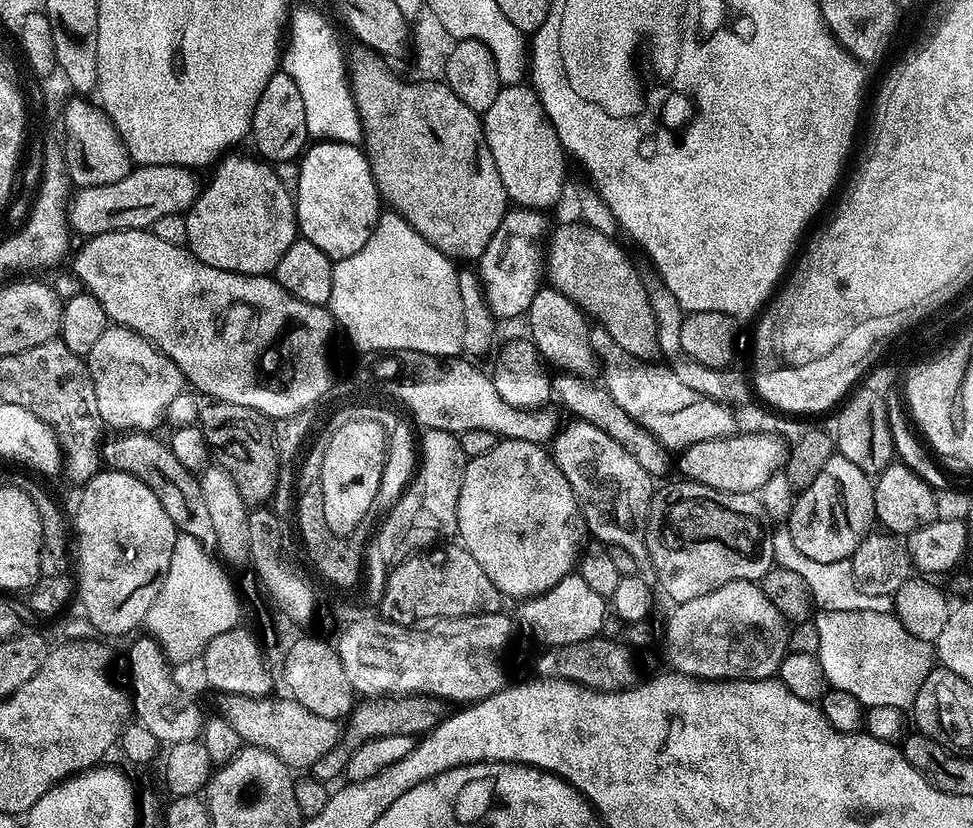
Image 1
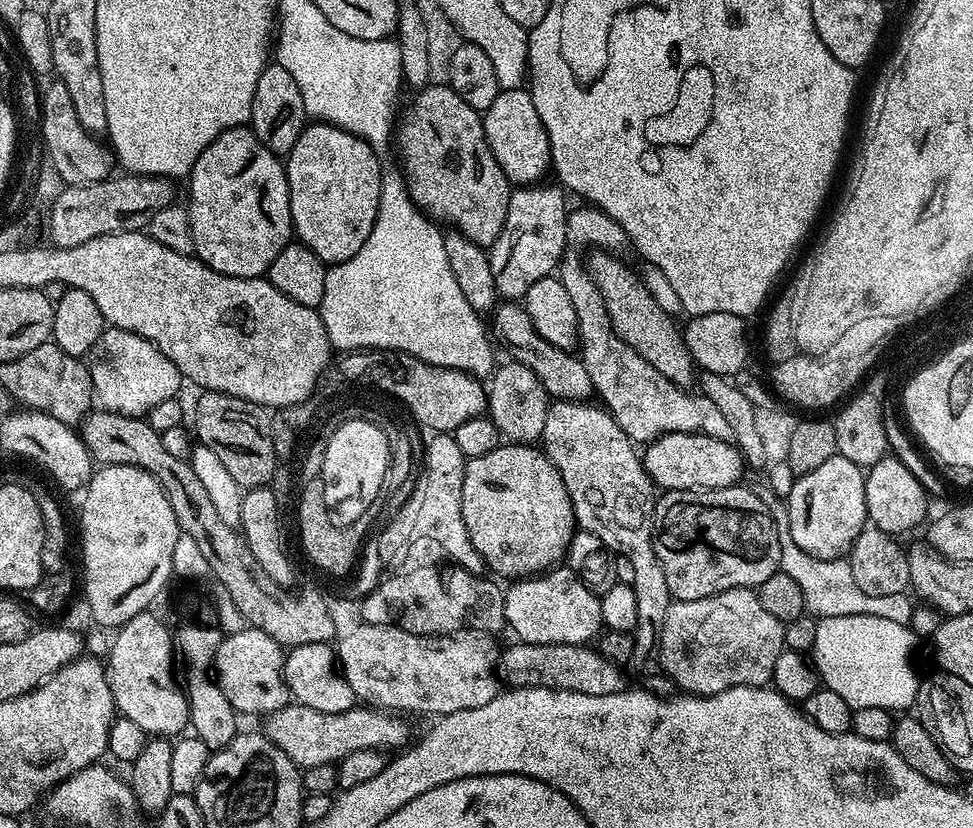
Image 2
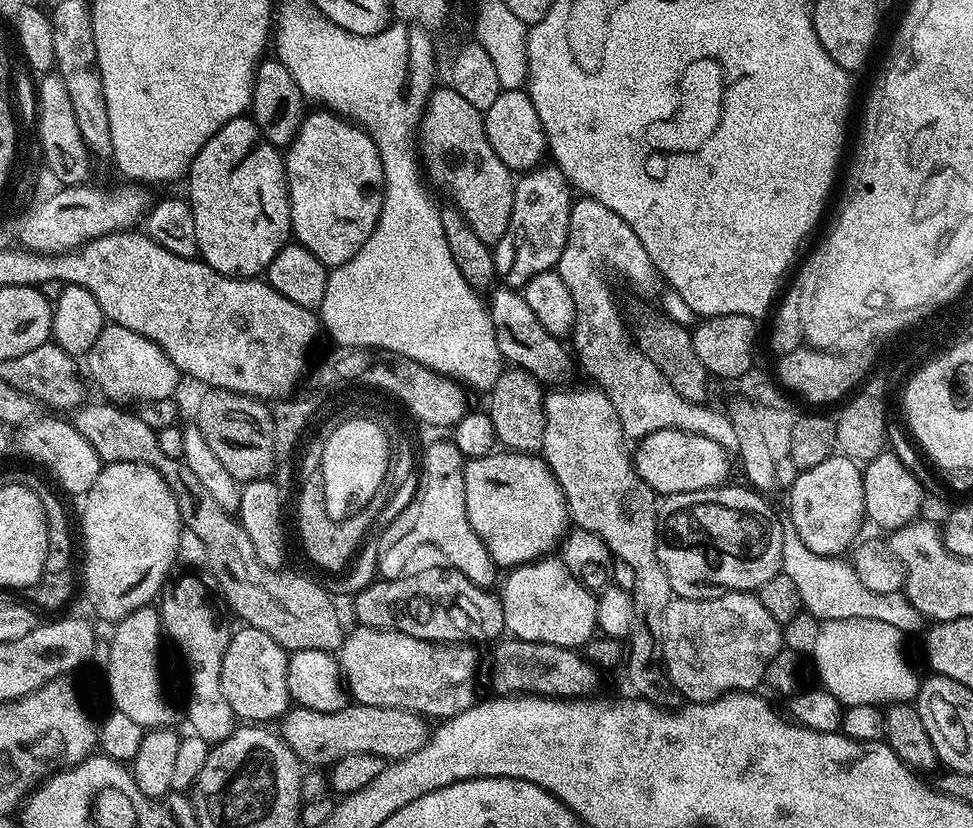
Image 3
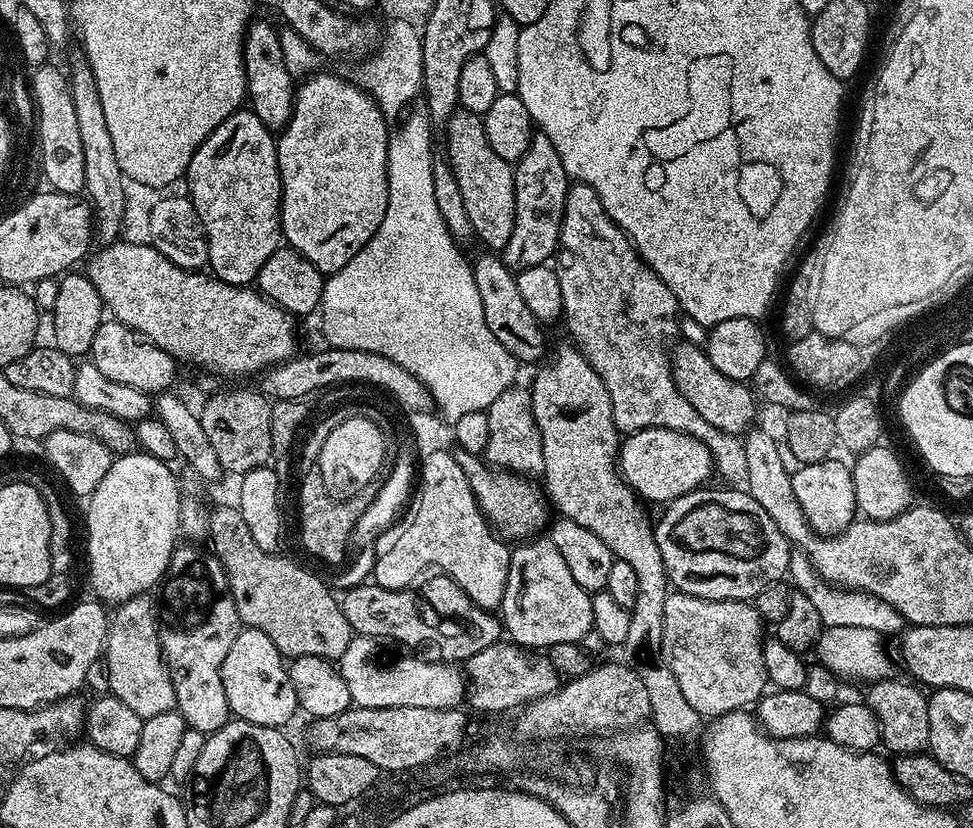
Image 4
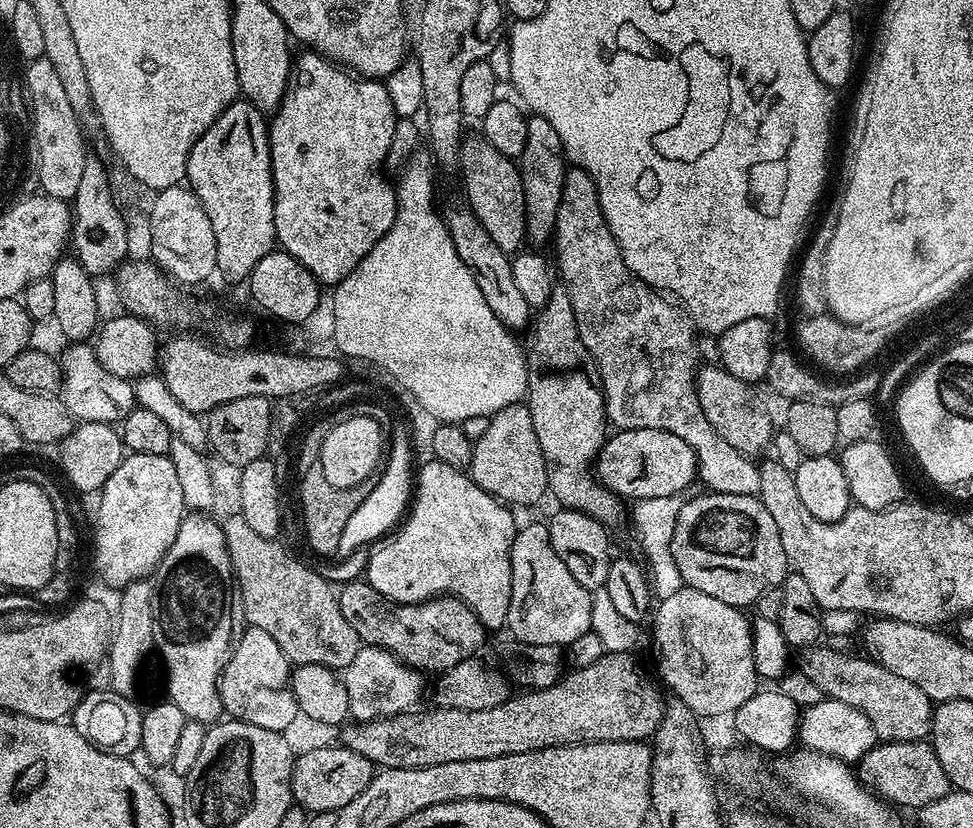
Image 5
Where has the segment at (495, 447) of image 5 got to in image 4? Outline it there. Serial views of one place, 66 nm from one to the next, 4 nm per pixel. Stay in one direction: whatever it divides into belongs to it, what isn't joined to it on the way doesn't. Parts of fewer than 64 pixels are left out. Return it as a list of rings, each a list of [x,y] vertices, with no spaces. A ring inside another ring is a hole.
[[[513,386],[502,390],[502,394],[498,394],[498,398],[494,398],[494,402],[486,410],[490,422],[490,436],[482,456],[491,467],[497,470],[536,478],[544,470],[542,434],[534,422],[531,391],[527,387],[520,387]]]

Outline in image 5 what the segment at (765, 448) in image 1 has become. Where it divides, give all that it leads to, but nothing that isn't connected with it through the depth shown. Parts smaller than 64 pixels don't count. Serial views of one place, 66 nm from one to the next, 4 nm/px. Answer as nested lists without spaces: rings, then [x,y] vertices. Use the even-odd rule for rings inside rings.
[[[616,430],[605,439],[596,454],[594,475],[604,487],[621,498],[632,496],[633,501],[646,498],[666,498],[684,494],[697,479],[696,455],[678,434],[662,430]]]

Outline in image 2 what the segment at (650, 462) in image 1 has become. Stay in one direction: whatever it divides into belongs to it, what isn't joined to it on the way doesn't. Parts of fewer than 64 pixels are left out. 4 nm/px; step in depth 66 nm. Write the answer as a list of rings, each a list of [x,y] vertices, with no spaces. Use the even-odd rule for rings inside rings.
[[[500,302],[494,309],[496,316],[496,332],[500,335],[502,343],[508,347],[513,361],[530,370],[542,382],[553,401],[558,400],[584,400],[593,395],[594,389],[590,382],[590,374],[586,374],[586,366],[581,362],[579,355],[571,351],[555,348],[534,328],[530,314],[520,302]]]

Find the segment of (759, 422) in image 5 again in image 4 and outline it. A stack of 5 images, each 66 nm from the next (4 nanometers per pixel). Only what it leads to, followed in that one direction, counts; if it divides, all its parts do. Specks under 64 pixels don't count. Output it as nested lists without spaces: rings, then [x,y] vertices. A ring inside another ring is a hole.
[[[680,344],[670,352],[672,362],[672,377],[686,402],[710,422],[718,430],[731,436],[740,436],[753,427],[752,419],[756,416],[757,397],[745,381],[726,378],[710,362],[707,351],[696,344]]]

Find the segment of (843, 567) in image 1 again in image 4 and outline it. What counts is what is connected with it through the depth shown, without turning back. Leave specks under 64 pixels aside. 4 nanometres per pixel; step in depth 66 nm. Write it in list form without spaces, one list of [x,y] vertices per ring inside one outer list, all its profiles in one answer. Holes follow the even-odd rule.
[[[795,551],[789,555],[789,577],[791,583],[806,594],[810,602],[817,607],[818,614],[822,615],[825,627],[856,626],[870,628],[883,636],[894,636],[903,633],[906,627],[904,616],[900,615],[885,600],[878,599],[868,592],[855,592],[852,589],[841,589],[831,585],[827,580],[821,579],[816,568],[809,562],[809,558],[801,551]]]

